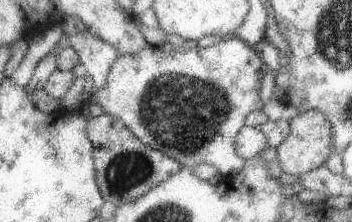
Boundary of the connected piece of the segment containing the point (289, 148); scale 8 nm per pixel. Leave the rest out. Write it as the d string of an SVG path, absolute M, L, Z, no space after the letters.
M310 110L306 113L300 113L291 121L291 125L291 137L278 148L278 161L282 170L287 174L301 176L323 167L325 162L335 153L331 121L321 111Z

